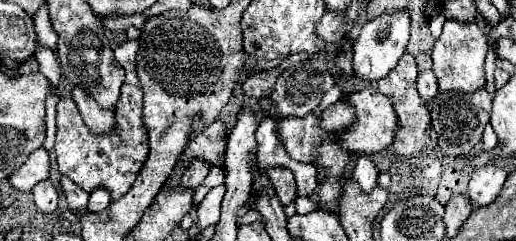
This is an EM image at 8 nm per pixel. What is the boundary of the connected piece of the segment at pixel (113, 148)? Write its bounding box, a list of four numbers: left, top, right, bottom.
[55,39,149,199]

